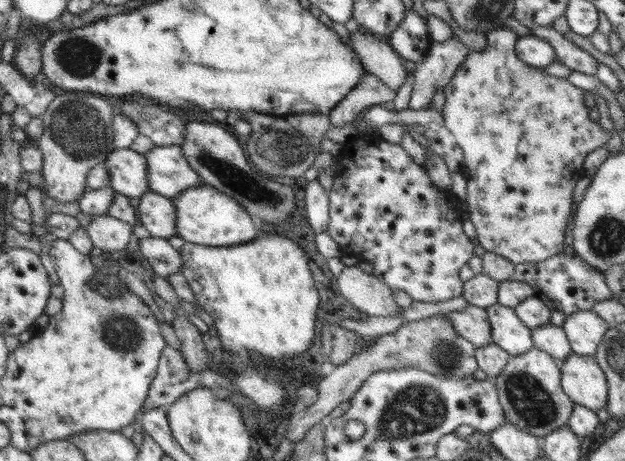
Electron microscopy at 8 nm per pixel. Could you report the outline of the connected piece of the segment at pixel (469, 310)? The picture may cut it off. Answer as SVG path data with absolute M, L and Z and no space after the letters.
M469 304L463 311L446 313L446 317L451 320L455 331L461 337L476 345L477 348L492 341L492 327L487 321L484 308Z

